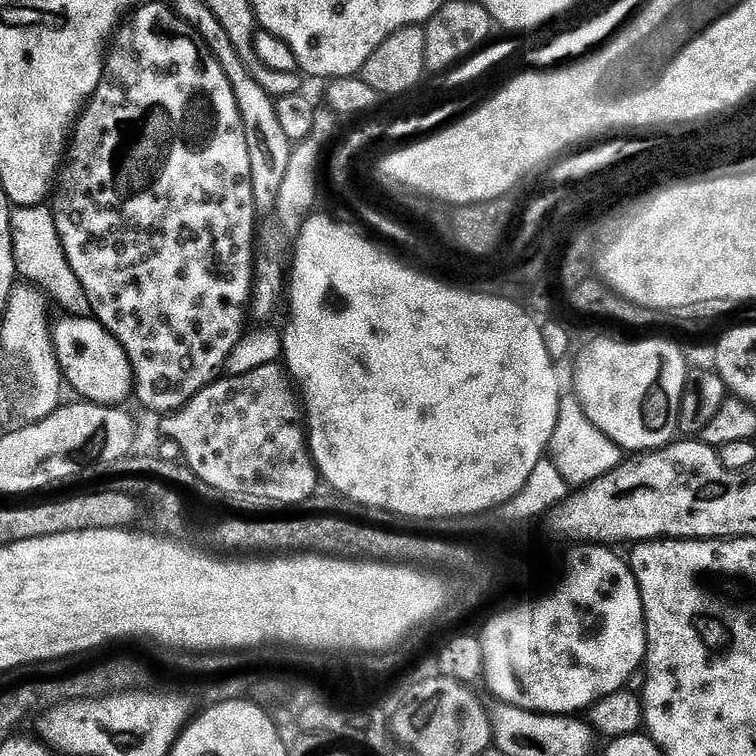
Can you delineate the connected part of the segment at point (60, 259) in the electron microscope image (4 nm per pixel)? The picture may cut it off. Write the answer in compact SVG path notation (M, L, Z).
M43 204L13 209L11 236L14 238L16 271L23 279L34 283L53 303L64 300L66 302L67 298L76 294L76 288L81 283L61 244L51 207Z

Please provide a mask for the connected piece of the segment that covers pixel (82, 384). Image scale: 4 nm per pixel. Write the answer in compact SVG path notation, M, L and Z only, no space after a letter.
M64 320L54 328L54 343L56 346L56 363L64 373L64 379L69 389L77 392L77 397L93 404L120 406L127 396L134 392L134 373L132 363L124 352L124 347L118 343L99 320Z

